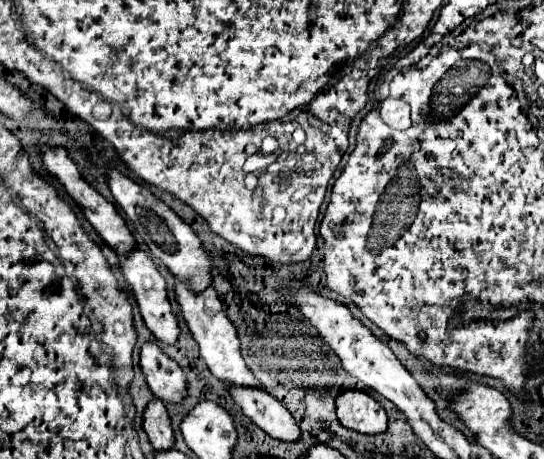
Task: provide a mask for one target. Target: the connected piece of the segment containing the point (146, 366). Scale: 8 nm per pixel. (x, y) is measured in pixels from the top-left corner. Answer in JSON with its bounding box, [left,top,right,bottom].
[140,341,186,401]

